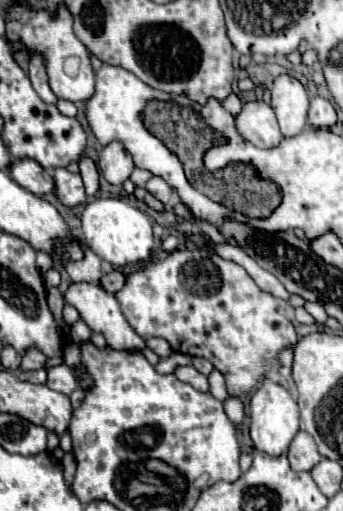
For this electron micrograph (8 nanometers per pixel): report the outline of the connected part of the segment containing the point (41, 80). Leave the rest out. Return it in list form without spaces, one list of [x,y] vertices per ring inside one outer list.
[[[31,56],[29,62],[29,80],[33,84],[33,90],[39,94],[39,98],[47,104],[57,104],[57,96],[51,92],[49,84],[47,84],[47,74],[45,74],[45,66],[43,66],[43,58],[41,56]]]

